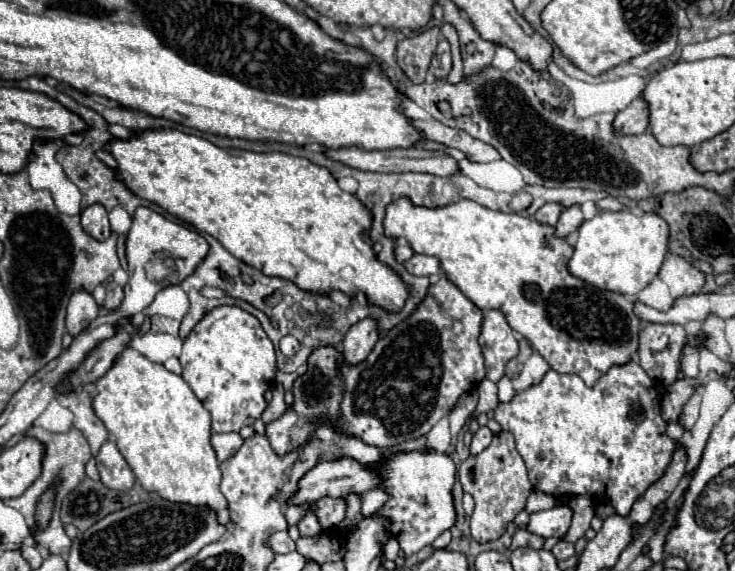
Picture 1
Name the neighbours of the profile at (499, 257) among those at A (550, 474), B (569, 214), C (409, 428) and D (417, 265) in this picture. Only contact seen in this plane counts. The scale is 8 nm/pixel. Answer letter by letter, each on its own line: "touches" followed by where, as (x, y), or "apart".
A: touches (597, 379)
B: touches (559, 235)
C: touches (462, 292)
D: touches (433, 256)

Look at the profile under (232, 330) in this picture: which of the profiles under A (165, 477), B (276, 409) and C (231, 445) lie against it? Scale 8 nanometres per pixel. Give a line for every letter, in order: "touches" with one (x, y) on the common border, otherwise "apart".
A: touches (199, 400)
B: touches (264, 410)
C: touches (226, 432)

